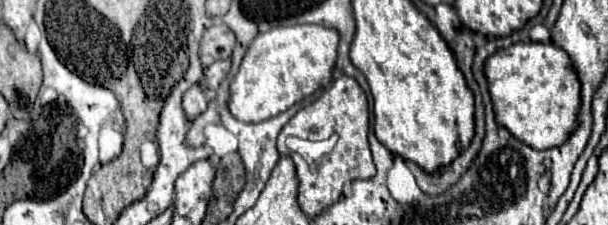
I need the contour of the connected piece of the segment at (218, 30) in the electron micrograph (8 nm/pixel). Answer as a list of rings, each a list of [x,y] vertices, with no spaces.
[[[216,23],[212,25],[200,43],[200,53],[204,61],[218,61],[218,59],[226,59],[232,55],[236,45],[236,35],[232,35],[232,29],[226,27],[224,23]]]

